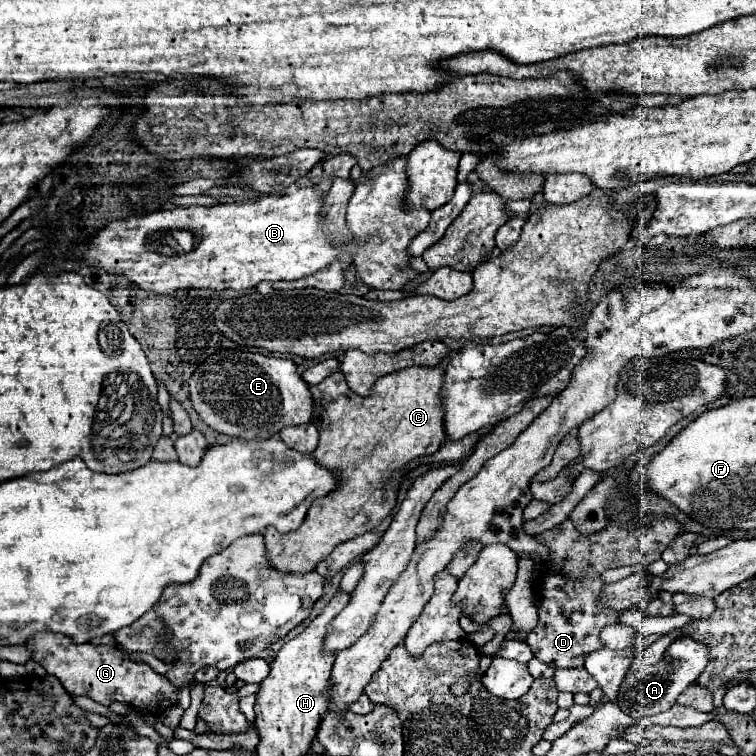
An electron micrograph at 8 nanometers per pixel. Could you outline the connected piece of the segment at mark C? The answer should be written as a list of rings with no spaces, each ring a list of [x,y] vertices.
[[[412,366],[388,376],[382,376],[376,386],[372,388],[372,394],[368,398],[356,396],[342,372],[330,374],[324,378],[324,382],[310,386],[310,392],[314,396],[314,416],[312,424],[320,432],[318,448],[312,452],[314,460],[322,464],[324,468],[332,470],[338,476],[338,486],[334,492],[314,500],[310,506],[302,526],[294,532],[280,534],[276,528],[268,528],[264,534],[266,544],[266,562],[272,568],[280,568],[282,572],[312,572],[318,562],[322,562],[338,544],[358,538],[370,530],[374,530],[396,506],[396,494],[400,488],[400,480],[406,472],[408,462],[434,454],[442,442],[446,440],[444,426],[442,426],[442,402],[440,402],[440,390],[444,384],[444,368],[422,368]]]

